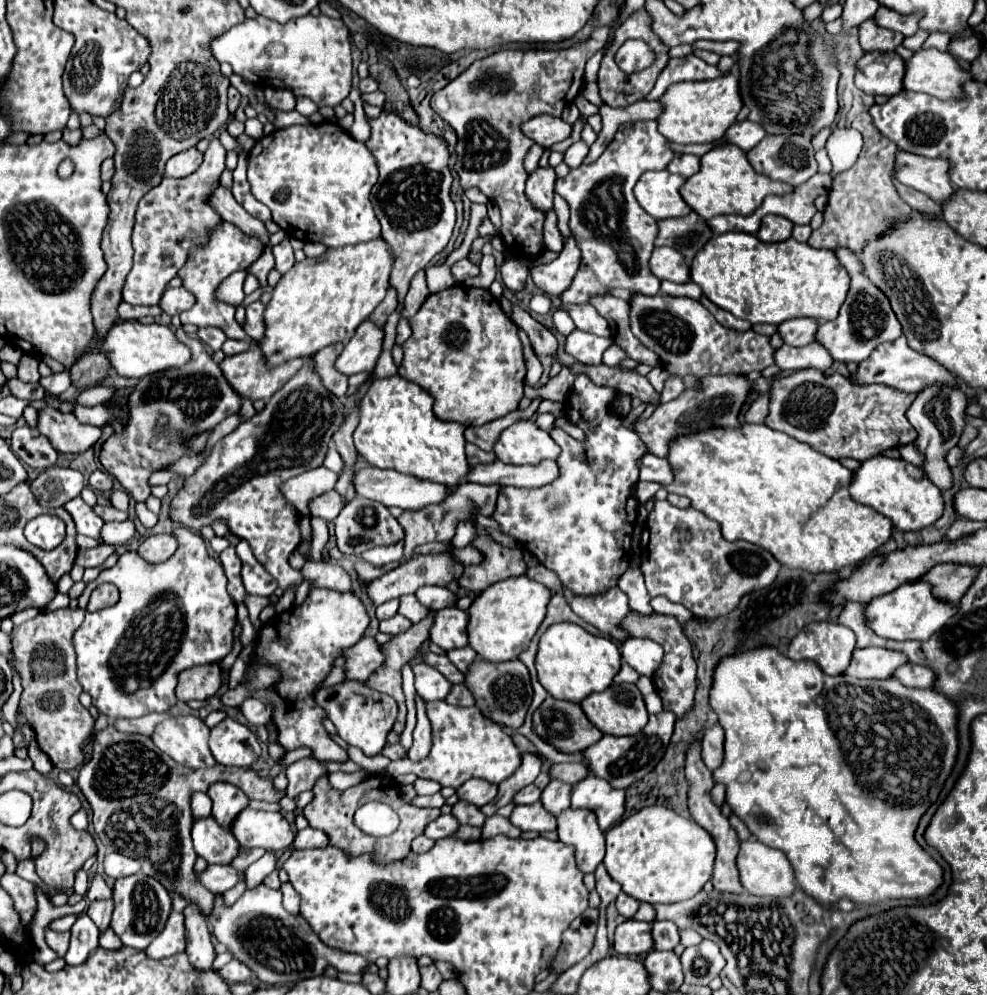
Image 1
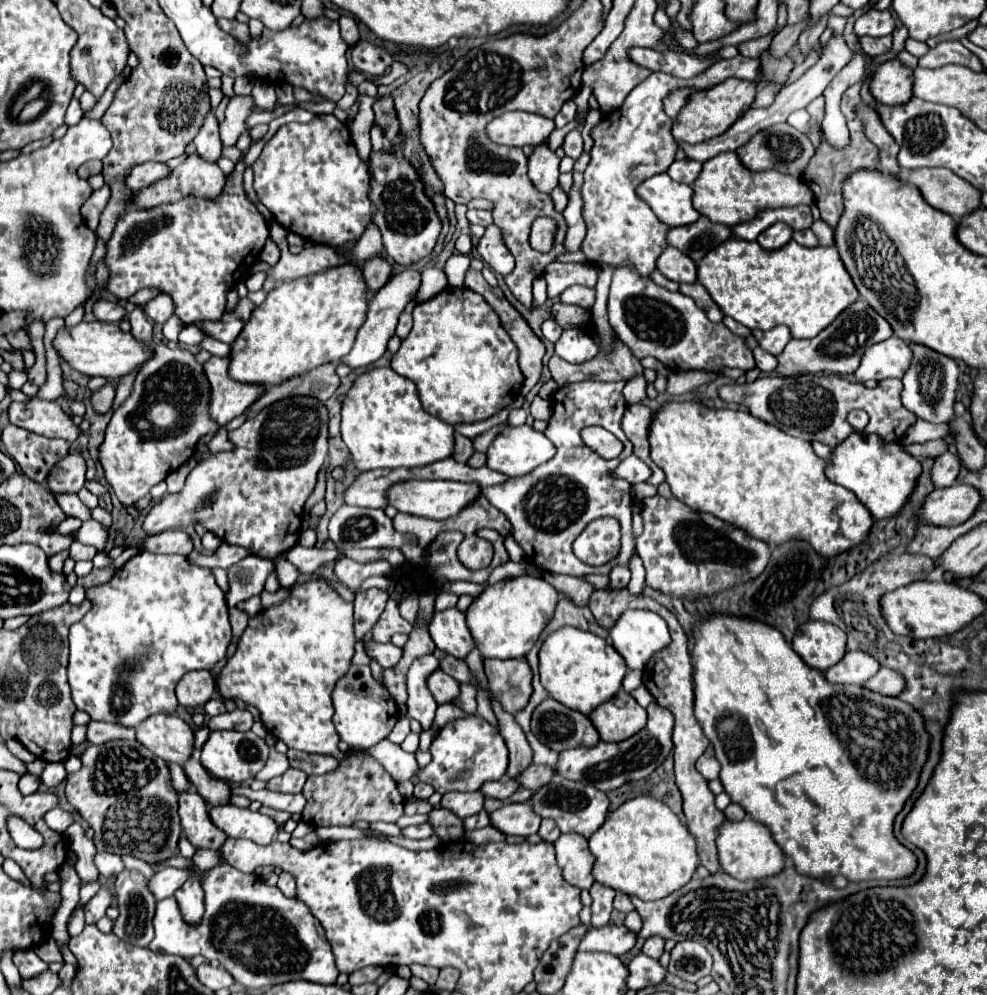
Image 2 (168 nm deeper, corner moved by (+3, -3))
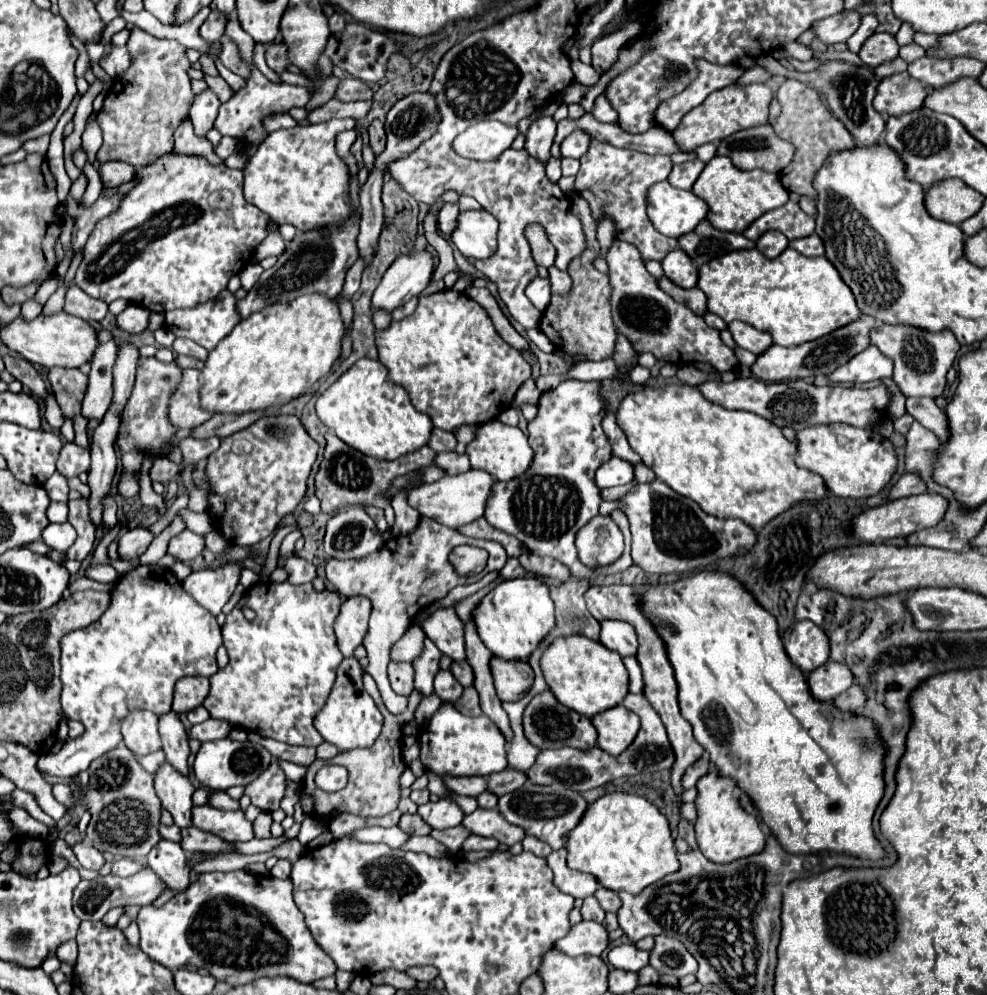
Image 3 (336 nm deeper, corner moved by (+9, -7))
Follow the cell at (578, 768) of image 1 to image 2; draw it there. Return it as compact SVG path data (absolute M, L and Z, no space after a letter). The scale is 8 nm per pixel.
M532 764L530 768L526 768L526 772L522 772L522 776L514 776L514 780L516 780L520 786L524 786L524 788L536 790L536 788L548 784L552 776L554 776L554 768Z

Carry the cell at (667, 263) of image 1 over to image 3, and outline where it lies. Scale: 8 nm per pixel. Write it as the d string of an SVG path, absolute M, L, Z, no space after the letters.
M680 248L672 250L664 260L662 260L664 276L678 284L680 288L694 288L698 280L698 270L692 266L692 260L688 258L686 252Z

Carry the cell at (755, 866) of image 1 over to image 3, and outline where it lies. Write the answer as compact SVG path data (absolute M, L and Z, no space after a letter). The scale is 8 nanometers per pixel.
M712 770L704 778L700 778L696 788L698 788L698 800L696 800L698 820L694 824L694 830L696 830L698 848L702 850L702 854L708 860L712 860L716 864L730 864L740 858L760 854L764 850L766 834L760 830L758 818L752 814L746 814L740 808L740 804L736 800L734 780L720 778L716 774L716 770Z

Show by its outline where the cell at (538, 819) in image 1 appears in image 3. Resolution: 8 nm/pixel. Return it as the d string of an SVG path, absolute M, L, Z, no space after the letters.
M478 808L476 812L468 814L462 824L478 836L488 836L488 838L496 838L498 842L504 842L508 846L522 842L524 840L524 830L516 824L508 824L508 820L504 820L504 816L494 808L494 810L482 810Z

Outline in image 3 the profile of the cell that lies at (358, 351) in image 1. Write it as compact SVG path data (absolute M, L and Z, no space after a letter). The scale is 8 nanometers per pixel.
M412 252L398 258L382 276L382 282L372 294L372 312L392 312L418 296L430 282L434 270L432 256L428 252Z

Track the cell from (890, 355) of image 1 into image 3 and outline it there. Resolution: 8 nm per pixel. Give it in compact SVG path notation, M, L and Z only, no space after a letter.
M868 346L864 352L856 354L848 364L840 366L828 378L832 382L872 382L892 378L892 360L884 356L876 346Z

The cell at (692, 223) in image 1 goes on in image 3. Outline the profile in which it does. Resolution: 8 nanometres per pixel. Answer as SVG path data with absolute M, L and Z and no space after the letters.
M702 220L692 232L688 232L688 236L680 236L678 246L688 252L688 256L692 258L694 264L702 266L708 260L732 252L732 250L742 250L742 248L754 248L756 244L748 238L744 238L742 234L734 234L734 232L722 232L710 226L708 220Z

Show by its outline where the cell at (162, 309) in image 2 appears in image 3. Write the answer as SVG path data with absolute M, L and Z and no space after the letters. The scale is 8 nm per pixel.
M130 304L124 312L120 312L116 316L116 322L122 330L130 332L130 334L138 334L138 332L144 332L148 328L148 322L150 322L150 314L146 308L140 308L136 304Z

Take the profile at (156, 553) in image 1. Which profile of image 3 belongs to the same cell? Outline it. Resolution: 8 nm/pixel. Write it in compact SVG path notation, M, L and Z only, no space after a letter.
M182 530L178 536L174 536L168 544L168 554L176 558L176 562L188 562L196 556L200 556L204 548L204 538L190 532L190 530Z

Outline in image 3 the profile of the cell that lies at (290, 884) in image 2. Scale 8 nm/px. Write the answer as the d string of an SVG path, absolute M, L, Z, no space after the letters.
M278 860L278 864L270 870L270 874L272 874L274 878L288 880L288 878L290 878L290 862L288 862L288 860Z

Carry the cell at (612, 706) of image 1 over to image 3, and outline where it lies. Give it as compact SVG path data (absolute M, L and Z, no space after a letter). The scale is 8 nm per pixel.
M618 704L614 708L596 714L592 718L592 724L598 730L598 746L618 756L636 738L640 718L634 712L626 710L622 704Z

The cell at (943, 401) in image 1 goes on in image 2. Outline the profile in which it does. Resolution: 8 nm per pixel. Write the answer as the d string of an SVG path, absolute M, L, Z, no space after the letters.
M908 344L908 346L912 350L912 362L902 378L904 382L902 404L922 420L944 424L954 416L952 406L958 388L958 362L950 356L934 352L932 348L924 348L922 344Z

